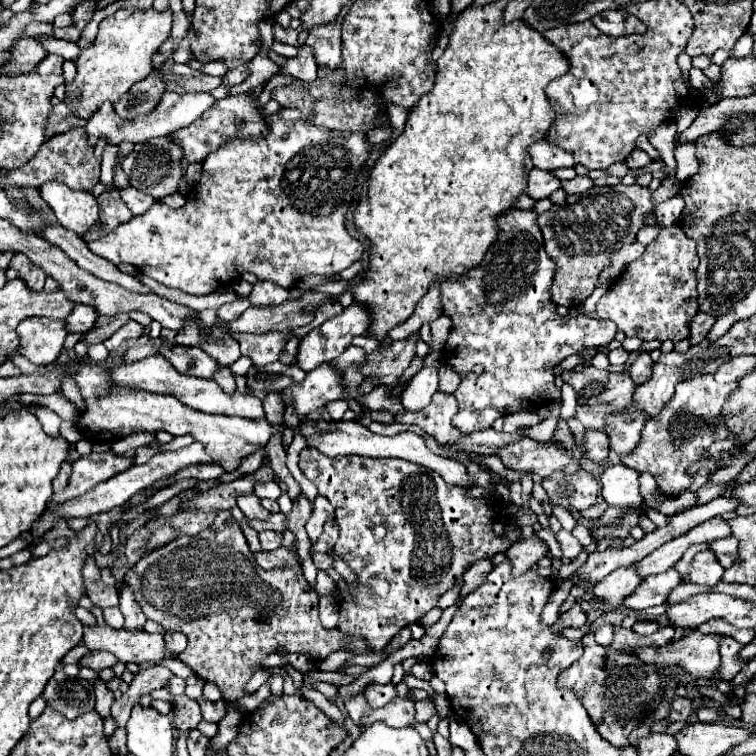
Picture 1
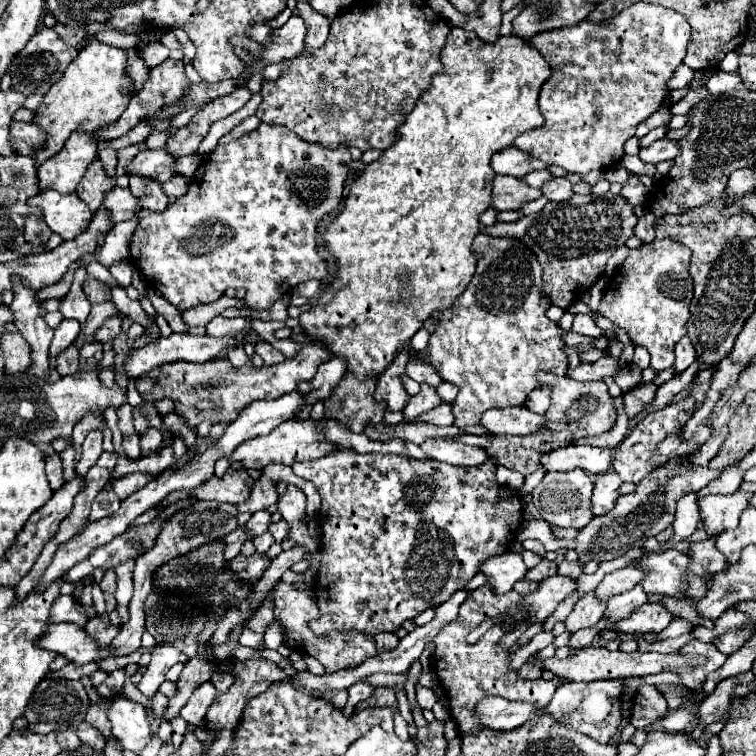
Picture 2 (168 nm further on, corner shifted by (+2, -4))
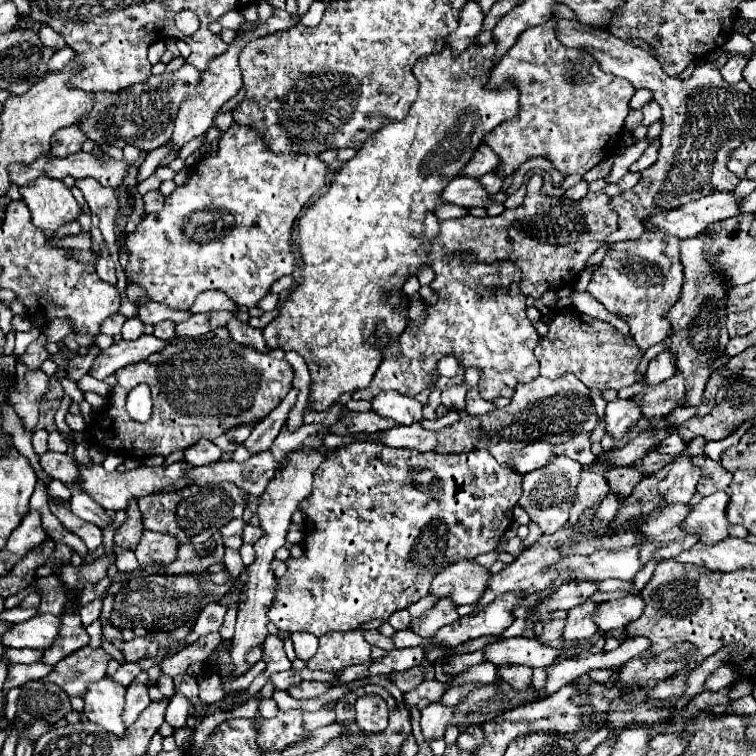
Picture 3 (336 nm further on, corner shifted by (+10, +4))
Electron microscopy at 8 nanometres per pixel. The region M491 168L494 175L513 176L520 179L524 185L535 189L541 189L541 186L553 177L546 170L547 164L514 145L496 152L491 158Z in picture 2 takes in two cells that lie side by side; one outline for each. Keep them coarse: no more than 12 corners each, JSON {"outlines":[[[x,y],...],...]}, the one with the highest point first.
{"outlines":[[[513,145],[492,156],[494,175],[520,179],[547,164]],[[535,170],[521,176],[524,185],[535,189],[551,180],[548,170]]]}

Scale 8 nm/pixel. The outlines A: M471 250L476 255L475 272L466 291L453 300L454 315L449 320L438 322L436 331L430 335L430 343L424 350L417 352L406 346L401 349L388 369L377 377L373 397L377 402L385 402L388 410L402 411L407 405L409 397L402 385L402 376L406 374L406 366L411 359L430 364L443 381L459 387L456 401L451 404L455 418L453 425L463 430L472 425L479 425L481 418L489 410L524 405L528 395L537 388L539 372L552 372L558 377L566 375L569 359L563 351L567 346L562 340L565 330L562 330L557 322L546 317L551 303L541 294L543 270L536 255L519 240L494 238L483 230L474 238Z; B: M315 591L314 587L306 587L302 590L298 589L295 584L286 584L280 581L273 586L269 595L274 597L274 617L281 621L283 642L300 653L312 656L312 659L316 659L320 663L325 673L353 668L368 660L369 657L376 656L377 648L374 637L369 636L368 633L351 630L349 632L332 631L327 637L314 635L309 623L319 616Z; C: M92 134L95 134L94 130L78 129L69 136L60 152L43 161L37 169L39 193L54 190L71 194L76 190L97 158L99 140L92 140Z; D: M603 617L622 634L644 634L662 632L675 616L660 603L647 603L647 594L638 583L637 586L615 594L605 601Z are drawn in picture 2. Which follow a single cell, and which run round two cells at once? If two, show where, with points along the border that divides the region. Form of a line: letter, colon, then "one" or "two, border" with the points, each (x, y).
A: one
B: one
C: one
D: two, border (647, 603), (642, 603), (629, 615), (622, 618), (615, 626)

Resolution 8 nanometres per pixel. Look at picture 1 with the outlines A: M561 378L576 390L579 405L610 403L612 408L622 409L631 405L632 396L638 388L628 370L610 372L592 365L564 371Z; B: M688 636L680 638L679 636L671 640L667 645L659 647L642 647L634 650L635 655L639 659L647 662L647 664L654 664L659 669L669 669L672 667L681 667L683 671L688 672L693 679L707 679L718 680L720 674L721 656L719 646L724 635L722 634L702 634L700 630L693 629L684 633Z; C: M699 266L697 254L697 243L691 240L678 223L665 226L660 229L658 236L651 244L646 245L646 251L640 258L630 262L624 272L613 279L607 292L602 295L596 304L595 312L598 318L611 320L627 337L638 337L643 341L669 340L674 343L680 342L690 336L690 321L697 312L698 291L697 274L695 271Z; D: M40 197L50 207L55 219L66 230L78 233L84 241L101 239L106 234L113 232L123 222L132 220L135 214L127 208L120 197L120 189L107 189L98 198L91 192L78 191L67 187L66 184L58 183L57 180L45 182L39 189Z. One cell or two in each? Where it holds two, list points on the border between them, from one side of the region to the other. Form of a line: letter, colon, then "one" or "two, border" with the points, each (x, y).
A: one
B: one
C: one
D: two, border (97, 198), (98, 217), (81, 237)

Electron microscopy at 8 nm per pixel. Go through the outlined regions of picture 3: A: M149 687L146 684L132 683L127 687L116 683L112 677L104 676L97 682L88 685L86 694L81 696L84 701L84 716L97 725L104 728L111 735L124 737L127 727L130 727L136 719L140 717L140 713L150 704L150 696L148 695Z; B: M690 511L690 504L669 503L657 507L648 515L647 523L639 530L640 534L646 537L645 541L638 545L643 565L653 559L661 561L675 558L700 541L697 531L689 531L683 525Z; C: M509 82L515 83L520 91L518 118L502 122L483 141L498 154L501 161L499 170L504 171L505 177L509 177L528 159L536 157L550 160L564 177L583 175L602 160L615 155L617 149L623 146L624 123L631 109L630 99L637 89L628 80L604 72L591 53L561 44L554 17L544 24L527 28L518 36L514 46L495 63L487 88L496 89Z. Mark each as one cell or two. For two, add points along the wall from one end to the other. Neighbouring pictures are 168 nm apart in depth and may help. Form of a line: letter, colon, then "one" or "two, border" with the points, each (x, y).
A: two, border (127, 687), (122, 715), (126, 727)
B: one
C: one

